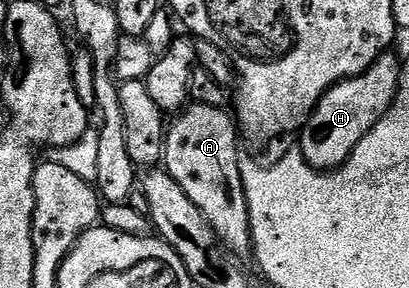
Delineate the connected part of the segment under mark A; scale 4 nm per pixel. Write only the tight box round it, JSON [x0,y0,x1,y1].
[164,104,252,255]

